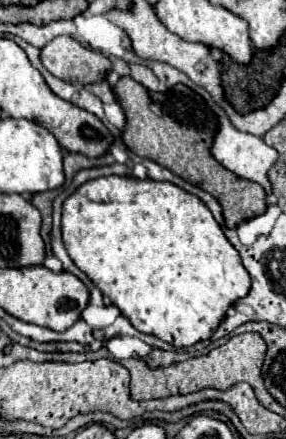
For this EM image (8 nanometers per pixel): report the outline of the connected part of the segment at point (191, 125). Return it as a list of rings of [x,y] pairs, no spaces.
[[[119,77],[113,87],[117,103],[123,107],[127,123],[121,131],[121,141],[139,157],[151,159],[185,181],[199,185],[203,191],[211,193],[223,207],[225,225],[237,227],[239,221],[251,219],[267,209],[265,191],[261,185],[239,179],[235,173],[227,171],[209,153],[213,133],[217,129],[217,119],[213,111],[203,103],[199,93],[185,85],[175,85],[165,93],[149,93],[131,77]]]

